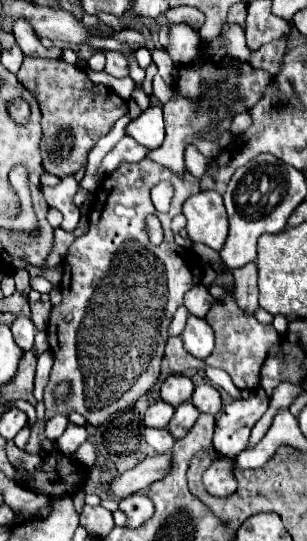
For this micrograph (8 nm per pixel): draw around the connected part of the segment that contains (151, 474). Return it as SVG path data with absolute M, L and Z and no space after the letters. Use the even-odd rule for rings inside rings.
M158 454L158 456L142 460L132 470L118 474L110 482L108 494L114 496L116 500L122 500L122 498L128 498L140 490L146 490L152 482L162 480L168 474L168 460L170 460L168 454Z

